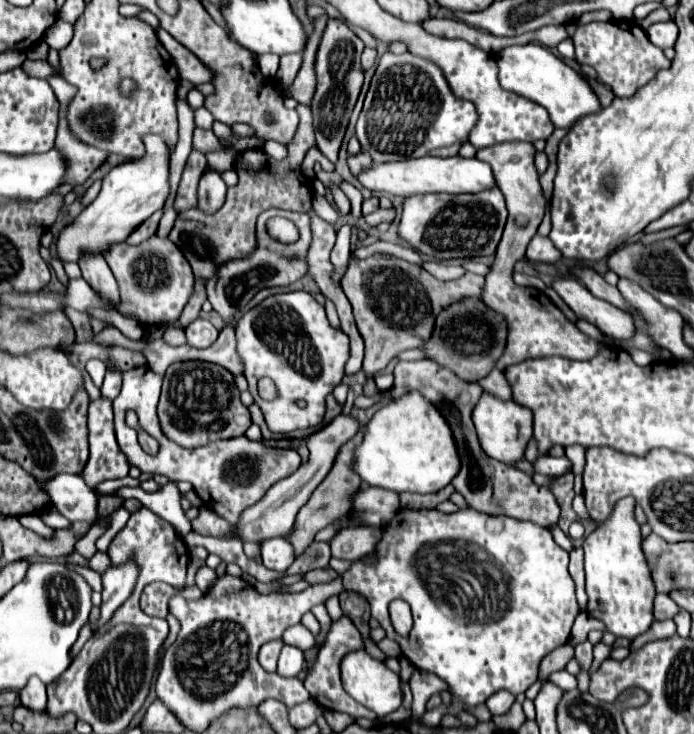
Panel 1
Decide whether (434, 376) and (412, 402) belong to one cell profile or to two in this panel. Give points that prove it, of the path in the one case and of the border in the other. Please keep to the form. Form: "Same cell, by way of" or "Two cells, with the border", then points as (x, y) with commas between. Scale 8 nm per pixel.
Two cells, with the border (392, 399), (400, 398), (403, 394), (412, 390), (419, 391), (420, 395), (424, 396), (424, 399), (430, 400), (440, 410), (440, 413)

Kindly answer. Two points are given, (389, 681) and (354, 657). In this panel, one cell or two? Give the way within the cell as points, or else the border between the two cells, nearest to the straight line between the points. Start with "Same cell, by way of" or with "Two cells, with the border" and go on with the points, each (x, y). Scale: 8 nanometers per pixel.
Same cell, by way of (370, 672)

